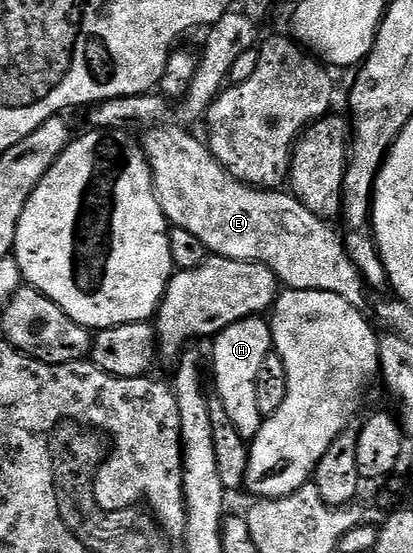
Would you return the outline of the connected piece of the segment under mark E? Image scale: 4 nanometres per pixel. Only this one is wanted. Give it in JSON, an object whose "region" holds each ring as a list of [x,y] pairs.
{"region":[[[155,126],[145,133],[144,147],[146,159],[150,162],[150,171],[154,174],[154,193],[166,215],[167,221],[173,227],[183,228],[191,234],[196,234],[204,242],[210,254],[247,260],[268,266],[279,285],[287,289],[320,290],[328,294],[336,294],[344,298],[352,307],[365,309],[368,289],[362,280],[356,266],[348,258],[346,247],[342,245],[342,236],[333,232],[331,225],[321,220],[308,206],[304,206],[286,190],[267,190],[251,188],[250,185],[232,178],[220,166],[217,158],[210,153],[209,147],[193,136],[193,131],[182,126]]]}

